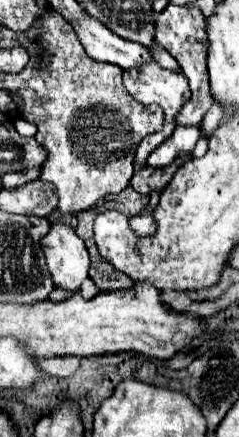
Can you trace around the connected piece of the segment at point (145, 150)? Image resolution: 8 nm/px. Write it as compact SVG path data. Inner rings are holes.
M145 63L141 69L137 71L127 71L123 75L123 83L125 83L125 89L139 101L139 103L157 103L163 113L165 113L165 125L159 133L155 135L149 135L149 139L143 139L137 147L137 153L135 153L135 165L137 167L145 167L147 165L147 157L151 155L151 151L155 151L167 137L171 137L173 129L175 129L175 117L177 117L177 111L181 111L181 107L185 105L185 101L189 101L189 83L185 79L185 75L181 73L173 73L173 71L167 71L163 67L159 67L157 63Z

